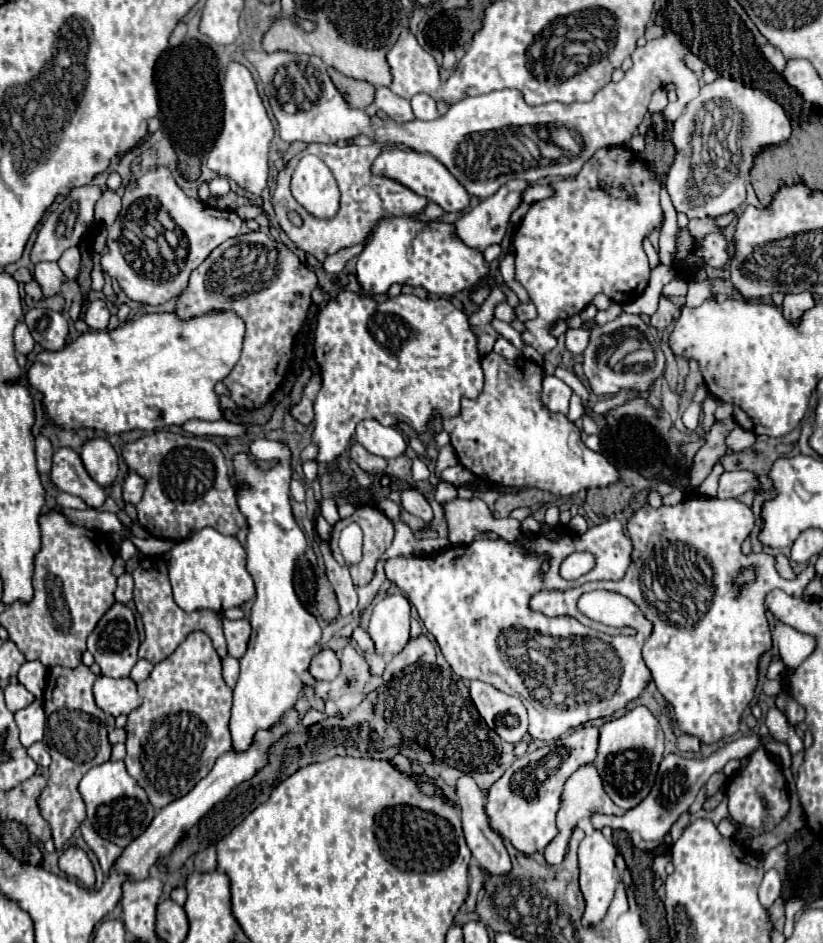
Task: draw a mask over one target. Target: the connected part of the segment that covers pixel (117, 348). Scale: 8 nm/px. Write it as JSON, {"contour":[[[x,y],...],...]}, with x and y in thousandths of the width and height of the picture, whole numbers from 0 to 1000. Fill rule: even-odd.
{"contour":[[[258,329],[250,331],[245,335],[236,335],[228,339],[216,337],[214,331],[197,331],[197,333],[175,333],[165,339],[153,341],[151,346],[143,346],[139,350],[109,350],[104,354],[100,354],[97,358],[92,358],[83,369],[70,371],[70,373],[49,373],[44,384],[36,388],[34,392],[34,407],[41,409],[44,414],[49,414],[53,418],[53,435],[56,441],[75,454],[112,454],[112,456],[124,456],[129,460],[148,460],[148,458],[158,458],[158,456],[197,456],[204,452],[221,452],[224,448],[241,443],[241,445],[270,445],[272,437],[267,433],[267,420],[262,418],[260,409],[265,405],[270,405],[282,390],[287,388],[289,380],[292,380],[292,371],[294,371],[294,363],[296,363],[296,339],[284,331],[284,329]]]}

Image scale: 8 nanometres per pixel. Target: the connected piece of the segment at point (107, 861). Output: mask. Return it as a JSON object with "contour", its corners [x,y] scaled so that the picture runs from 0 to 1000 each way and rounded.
{"contour":[[[102,872],[102,874],[97,876],[97,880],[100,880],[100,887],[102,887],[104,895],[107,895],[107,897],[109,897],[109,901],[117,906],[117,910],[119,910],[119,914],[122,914],[122,918],[124,918],[126,927],[131,929],[131,927],[134,927],[136,916],[146,910],[148,899],[143,899],[141,895],[129,893],[126,889],[122,889],[122,887],[109,878],[109,874],[107,874],[107,872]]]}

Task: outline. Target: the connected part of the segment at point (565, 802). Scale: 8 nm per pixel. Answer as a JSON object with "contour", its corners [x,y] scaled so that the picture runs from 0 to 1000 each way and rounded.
{"contour":[[[717,810],[717,812],[702,814],[702,817],[688,827],[688,831],[685,831],[685,838],[683,838],[683,844],[680,844],[680,857],[678,857],[678,863],[676,863],[678,884],[676,884],[676,889],[673,889],[673,891],[663,897],[663,901],[661,901],[661,908],[663,908],[663,914],[666,914],[666,916],[678,918],[678,916],[685,912],[688,897],[690,897],[690,891],[693,891],[695,880],[700,878],[700,874],[702,874],[707,867],[717,867],[719,863],[756,865],[758,859],[756,859],[756,857],[748,857],[748,853],[744,853],[744,848],[741,848],[739,842],[734,840],[734,834],[731,834],[731,827],[729,827],[724,814]]]}

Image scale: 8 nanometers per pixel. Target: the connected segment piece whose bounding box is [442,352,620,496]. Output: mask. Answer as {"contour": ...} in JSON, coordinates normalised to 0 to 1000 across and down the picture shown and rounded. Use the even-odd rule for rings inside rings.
{"contour":[[[595,373],[586,382],[588,392],[588,414],[578,424],[564,424],[561,439],[554,445],[539,445],[539,456],[549,464],[549,473],[557,481],[561,494],[574,498],[583,507],[593,507],[598,511],[622,515],[622,517],[656,517],[673,526],[697,526],[705,520],[714,517],[734,517],[746,511],[753,511],[753,501],[746,492],[739,490],[736,484],[712,475],[705,467],[705,456],[685,441],[673,439],[661,433],[656,426],[656,411],[661,394],[654,386],[632,380],[632,390],[625,382],[615,382],[612,378]]]}

